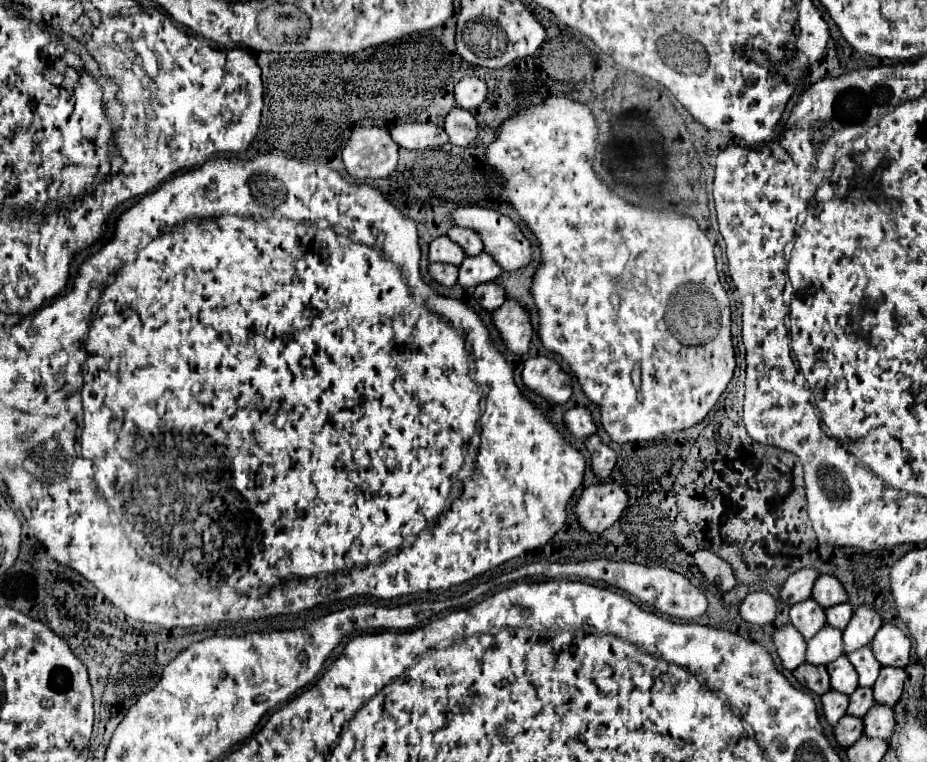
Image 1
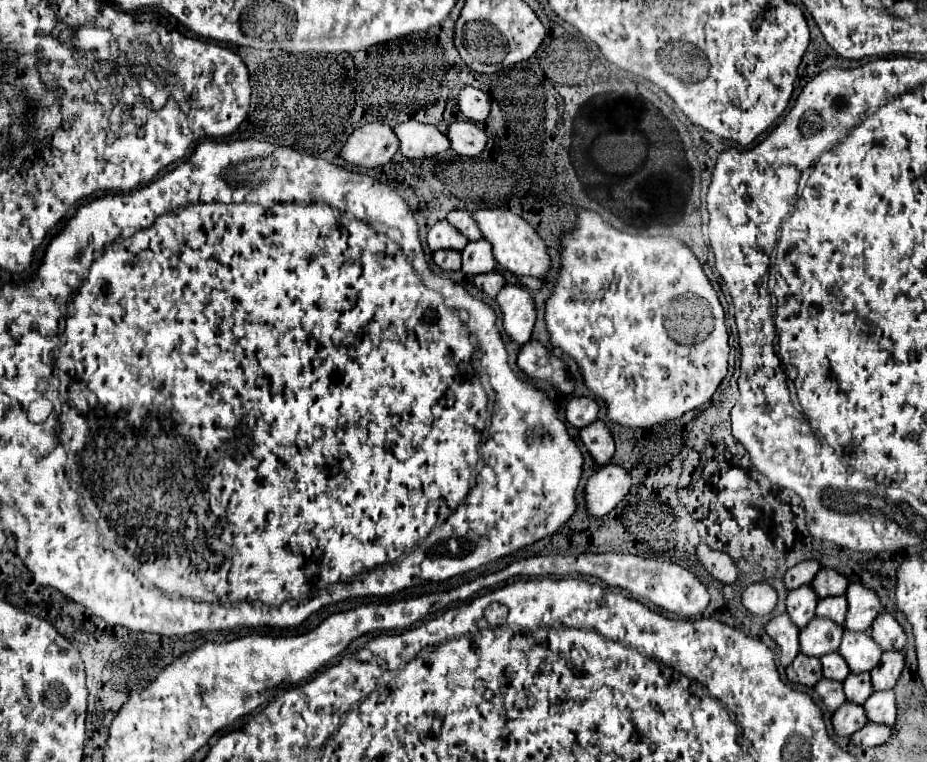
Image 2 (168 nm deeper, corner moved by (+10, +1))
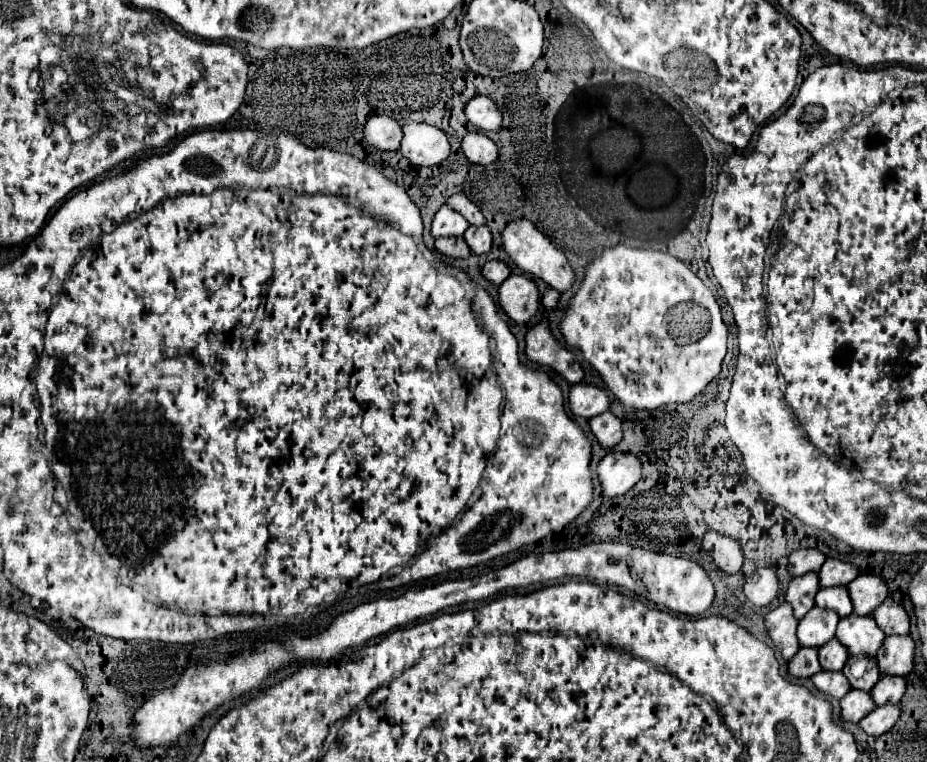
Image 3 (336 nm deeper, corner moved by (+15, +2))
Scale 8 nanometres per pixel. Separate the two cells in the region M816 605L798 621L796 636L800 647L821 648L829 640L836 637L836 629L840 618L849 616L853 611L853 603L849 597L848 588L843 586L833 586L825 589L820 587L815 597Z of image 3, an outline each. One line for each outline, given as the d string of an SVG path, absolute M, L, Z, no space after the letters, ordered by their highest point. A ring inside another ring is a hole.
M833 586L828 589L820 587L815 597L815 603L819 608L833 610L840 618L849 616L853 611L848 588L843 586Z
M815 605L798 621L796 636L800 647L821 648L836 637L840 616L830 609Z

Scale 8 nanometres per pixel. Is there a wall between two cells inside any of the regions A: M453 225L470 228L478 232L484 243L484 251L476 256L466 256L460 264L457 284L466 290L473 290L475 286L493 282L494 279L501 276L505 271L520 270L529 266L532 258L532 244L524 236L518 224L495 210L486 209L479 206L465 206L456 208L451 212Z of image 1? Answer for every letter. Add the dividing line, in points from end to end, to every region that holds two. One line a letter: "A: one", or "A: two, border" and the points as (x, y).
A: two, border (484, 251), (494, 260), (504, 271)

